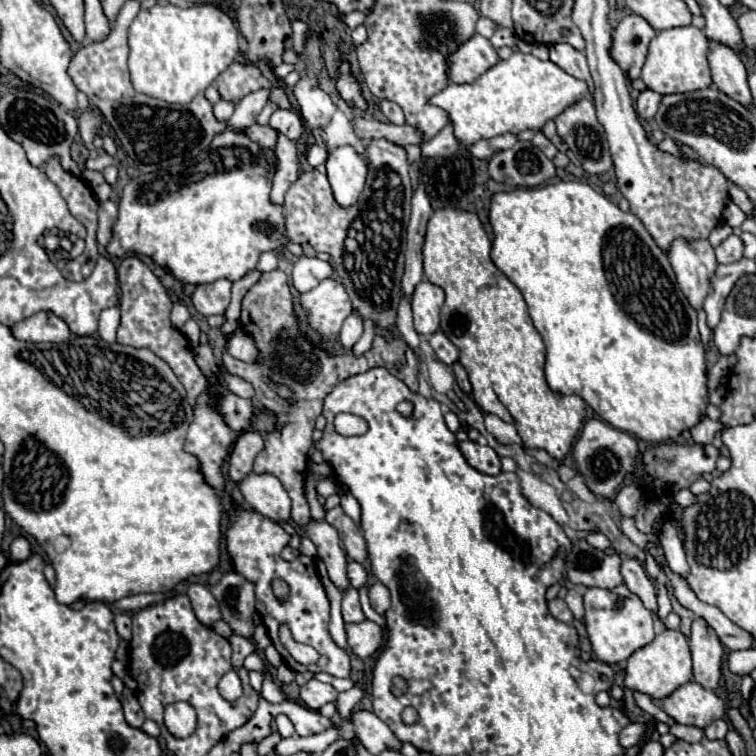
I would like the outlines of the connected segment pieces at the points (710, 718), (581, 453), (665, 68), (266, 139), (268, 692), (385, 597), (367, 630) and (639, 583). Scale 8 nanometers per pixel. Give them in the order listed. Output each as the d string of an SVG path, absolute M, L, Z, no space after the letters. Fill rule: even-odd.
M695 681L681 685L675 693L655 703L677 723L695 725L701 729L727 715L725 703L711 689L705 689Z
M589 419L581 431L581 437L573 445L573 459L577 463L579 473L585 477L589 489L607 499L615 499L617 489L623 485L623 479L627 473L635 473L637 461L639 461L639 447L633 437L627 433L613 429L597 419Z
M693 25L659 31L649 45L649 55L641 79L649 89L655 89L661 95L705 89L713 83L707 53L709 53L709 41L703 35L703 31Z
M251 125L251 129L247 129L247 135L257 141L263 147L275 149L275 131L271 127L261 127L261 125Z
M265 673L261 695L263 695L267 701L271 701L271 703L281 703L281 701L285 699L285 697L283 697L283 693L279 691L279 687L273 683L273 679L271 679L271 675L269 675L269 673Z
M375 583L369 587L369 599L371 599L371 607L379 613L385 615L385 611L389 609L391 601L389 601L389 591L383 583Z
M363 621L357 625L345 625L347 643L355 655L361 659L375 655L383 645L383 629L373 621Z
M621 555L623 565L621 565L621 573L625 579L625 585L629 587L631 593L635 593L643 605L657 617L657 593L655 593L655 585L653 581L647 577L643 565L627 555Z

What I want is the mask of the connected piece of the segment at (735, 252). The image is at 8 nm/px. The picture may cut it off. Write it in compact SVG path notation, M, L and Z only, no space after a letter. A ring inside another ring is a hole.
M731 235L727 237L717 249L715 249L715 255L717 255L717 261L719 263L735 263L743 257L743 241L739 235Z

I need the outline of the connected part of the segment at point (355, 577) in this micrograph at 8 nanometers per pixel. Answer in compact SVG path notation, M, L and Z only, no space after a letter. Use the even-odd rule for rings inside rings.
M349 561L347 565L347 575L349 575L349 581L355 589L361 589L367 585L367 571L361 563L355 563L355 561Z

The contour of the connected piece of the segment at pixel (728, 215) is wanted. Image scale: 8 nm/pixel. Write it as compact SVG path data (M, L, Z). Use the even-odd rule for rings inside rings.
M727 203L727 205L725 205L723 219L725 219L727 225L731 225L731 227L739 227L739 225L745 221L745 217L747 217L747 215L745 215L735 203Z

